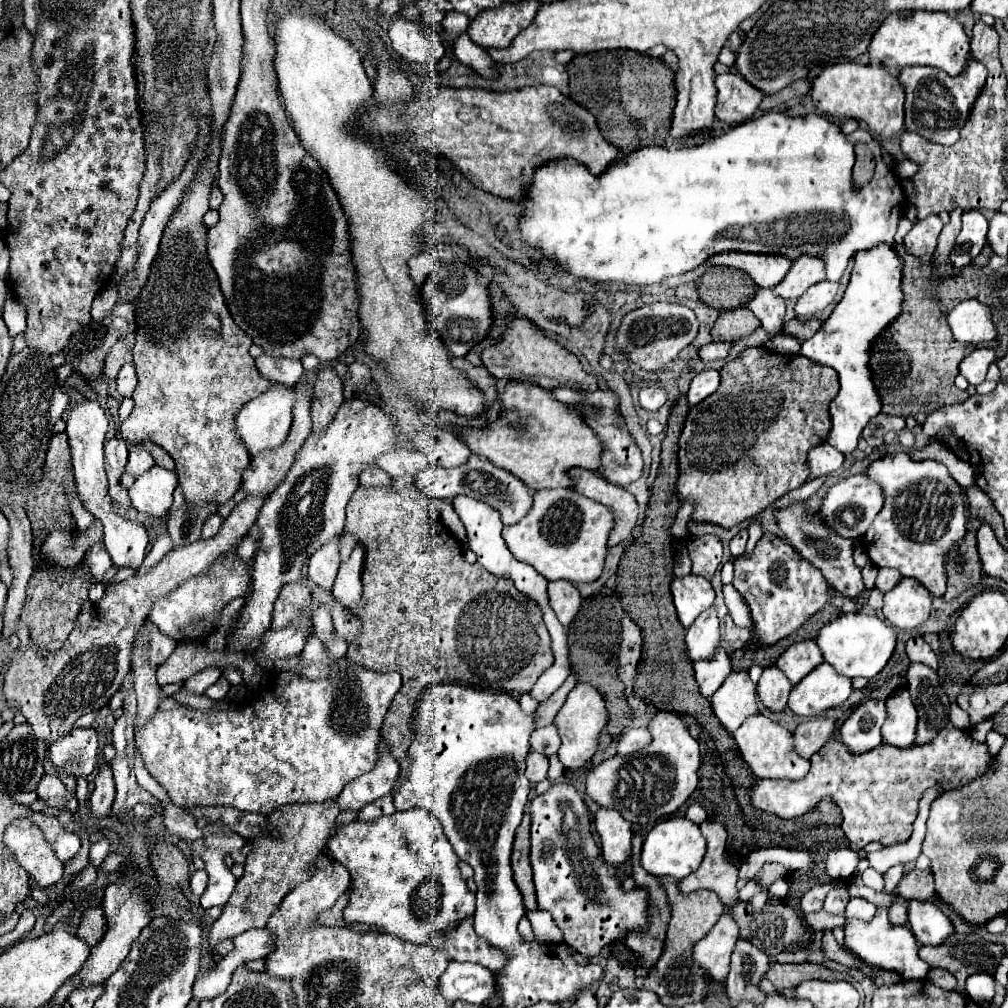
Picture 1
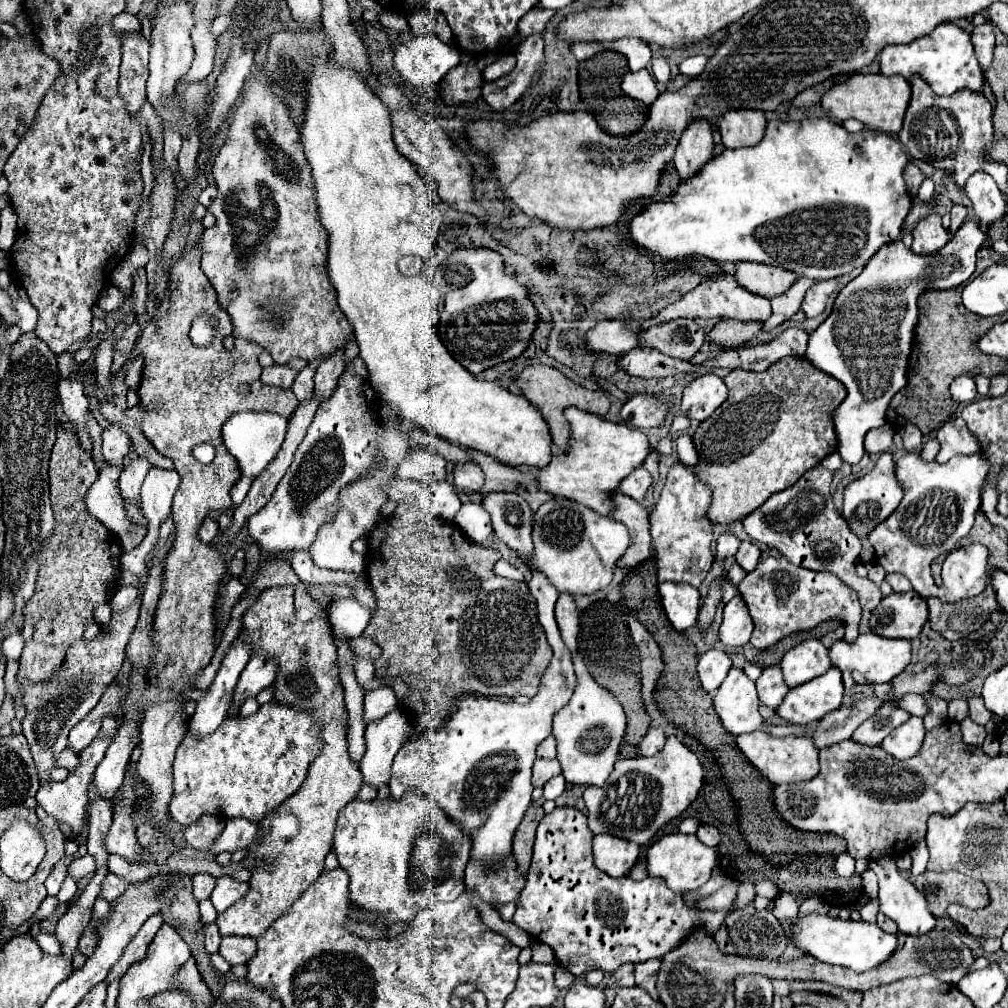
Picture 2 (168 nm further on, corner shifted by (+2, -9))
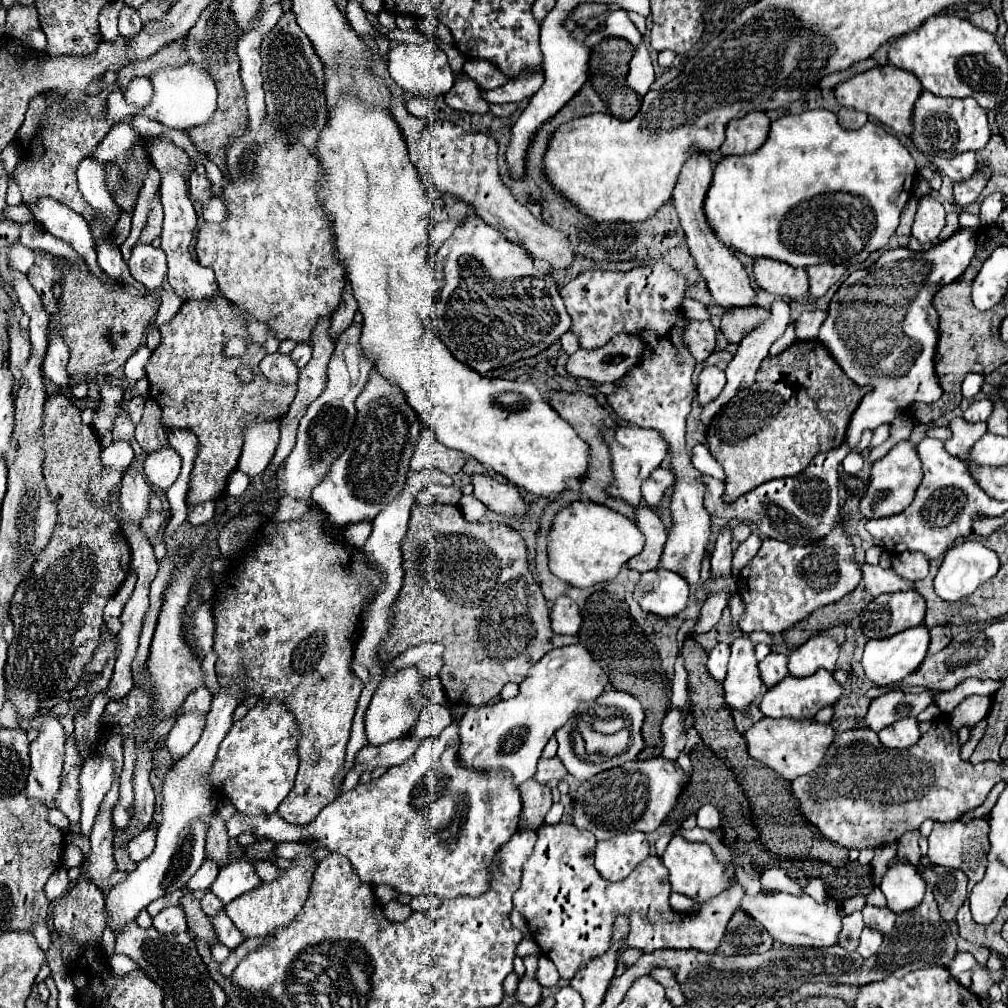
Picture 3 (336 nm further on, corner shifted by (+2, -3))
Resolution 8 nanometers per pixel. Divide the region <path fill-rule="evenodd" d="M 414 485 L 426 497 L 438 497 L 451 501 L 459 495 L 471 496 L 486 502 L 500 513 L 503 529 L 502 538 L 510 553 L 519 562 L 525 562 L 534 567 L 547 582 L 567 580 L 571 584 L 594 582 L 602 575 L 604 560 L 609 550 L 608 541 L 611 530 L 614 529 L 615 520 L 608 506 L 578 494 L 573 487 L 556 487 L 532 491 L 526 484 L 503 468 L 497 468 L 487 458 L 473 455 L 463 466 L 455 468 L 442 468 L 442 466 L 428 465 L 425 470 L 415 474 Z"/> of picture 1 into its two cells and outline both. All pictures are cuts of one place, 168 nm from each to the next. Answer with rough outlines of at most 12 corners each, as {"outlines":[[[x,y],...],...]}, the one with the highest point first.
{"outlines":[[[487,458],[430,464],[415,475],[424,496],[480,499],[518,524],[535,491]],[[573,487],[535,491],[503,527],[547,582],[602,575],[608,506]]]}

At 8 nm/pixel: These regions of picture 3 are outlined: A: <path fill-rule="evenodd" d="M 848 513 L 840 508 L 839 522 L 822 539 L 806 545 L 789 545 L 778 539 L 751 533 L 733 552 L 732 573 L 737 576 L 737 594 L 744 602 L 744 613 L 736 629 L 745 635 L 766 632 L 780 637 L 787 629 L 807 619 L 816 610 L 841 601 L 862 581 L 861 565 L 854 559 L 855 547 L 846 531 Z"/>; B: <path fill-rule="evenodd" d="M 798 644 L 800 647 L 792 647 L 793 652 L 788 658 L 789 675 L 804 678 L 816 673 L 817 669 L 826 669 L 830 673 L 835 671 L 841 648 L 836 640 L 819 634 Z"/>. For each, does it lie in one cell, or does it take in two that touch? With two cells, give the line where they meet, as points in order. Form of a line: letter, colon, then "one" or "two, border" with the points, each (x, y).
A: two, border (763, 538), (757, 552), (739, 571), (738, 576)
B: one

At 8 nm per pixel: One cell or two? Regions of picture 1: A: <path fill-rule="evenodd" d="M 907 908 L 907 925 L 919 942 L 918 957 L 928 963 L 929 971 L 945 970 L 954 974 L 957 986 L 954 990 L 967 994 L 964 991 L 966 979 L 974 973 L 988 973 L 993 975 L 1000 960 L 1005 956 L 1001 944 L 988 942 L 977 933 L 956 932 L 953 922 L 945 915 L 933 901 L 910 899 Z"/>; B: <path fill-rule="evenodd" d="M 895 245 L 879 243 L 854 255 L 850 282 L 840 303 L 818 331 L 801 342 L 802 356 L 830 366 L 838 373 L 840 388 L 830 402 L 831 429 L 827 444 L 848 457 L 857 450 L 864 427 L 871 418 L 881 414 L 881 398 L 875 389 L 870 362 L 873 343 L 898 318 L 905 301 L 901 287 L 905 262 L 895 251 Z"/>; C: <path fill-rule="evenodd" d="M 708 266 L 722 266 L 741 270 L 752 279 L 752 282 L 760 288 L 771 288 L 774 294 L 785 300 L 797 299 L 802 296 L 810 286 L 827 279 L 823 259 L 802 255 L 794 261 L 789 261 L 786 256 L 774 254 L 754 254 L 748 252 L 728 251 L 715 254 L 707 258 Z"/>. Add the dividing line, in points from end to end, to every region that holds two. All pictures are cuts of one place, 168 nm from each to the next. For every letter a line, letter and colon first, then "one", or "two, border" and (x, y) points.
A: two, border (955, 931), (938, 945), (919, 944)
B: one
C: two, border (790, 262), (789, 269), (773, 289)

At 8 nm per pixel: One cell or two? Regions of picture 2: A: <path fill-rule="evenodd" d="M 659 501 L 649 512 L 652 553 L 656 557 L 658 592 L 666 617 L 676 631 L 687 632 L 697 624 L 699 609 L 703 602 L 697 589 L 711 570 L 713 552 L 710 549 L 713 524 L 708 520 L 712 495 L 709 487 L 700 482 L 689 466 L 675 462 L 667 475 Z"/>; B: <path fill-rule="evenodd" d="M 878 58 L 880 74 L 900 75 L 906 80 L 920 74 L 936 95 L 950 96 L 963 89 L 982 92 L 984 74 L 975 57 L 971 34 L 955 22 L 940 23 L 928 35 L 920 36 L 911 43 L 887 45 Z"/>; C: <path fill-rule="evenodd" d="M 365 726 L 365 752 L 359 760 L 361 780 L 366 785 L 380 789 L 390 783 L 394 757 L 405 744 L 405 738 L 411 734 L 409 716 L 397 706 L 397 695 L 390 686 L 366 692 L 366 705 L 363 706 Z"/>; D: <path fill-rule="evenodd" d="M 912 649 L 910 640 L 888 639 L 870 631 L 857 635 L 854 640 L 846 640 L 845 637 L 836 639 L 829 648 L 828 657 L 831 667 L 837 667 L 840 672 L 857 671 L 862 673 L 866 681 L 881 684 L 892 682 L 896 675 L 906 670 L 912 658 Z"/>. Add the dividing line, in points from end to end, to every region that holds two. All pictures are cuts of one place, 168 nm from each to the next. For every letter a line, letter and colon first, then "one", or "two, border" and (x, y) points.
A: two, border (659, 582), (669, 580), (689, 583), (697, 587)
B: one
C: two, border (397, 706), (381, 718), (369, 722), (365, 726)
D: one

